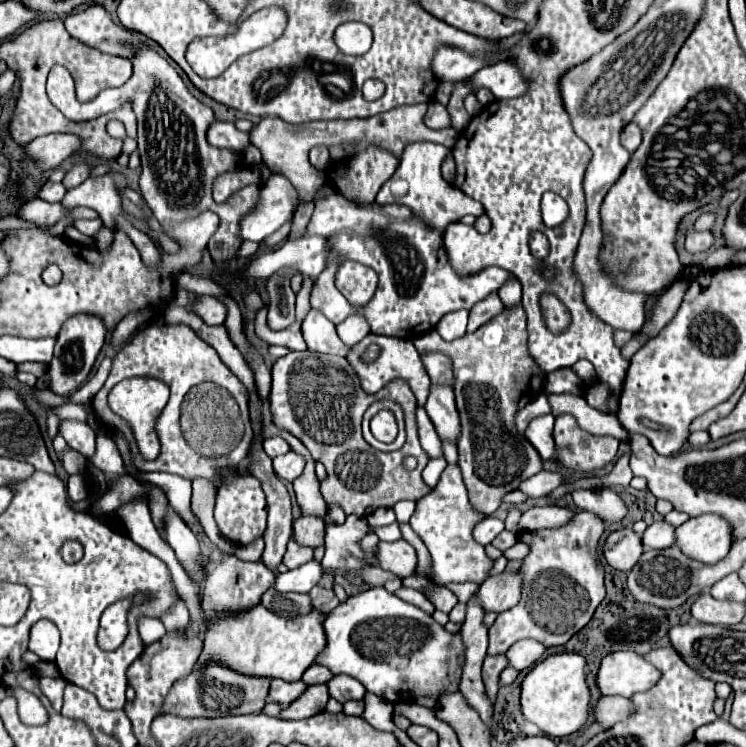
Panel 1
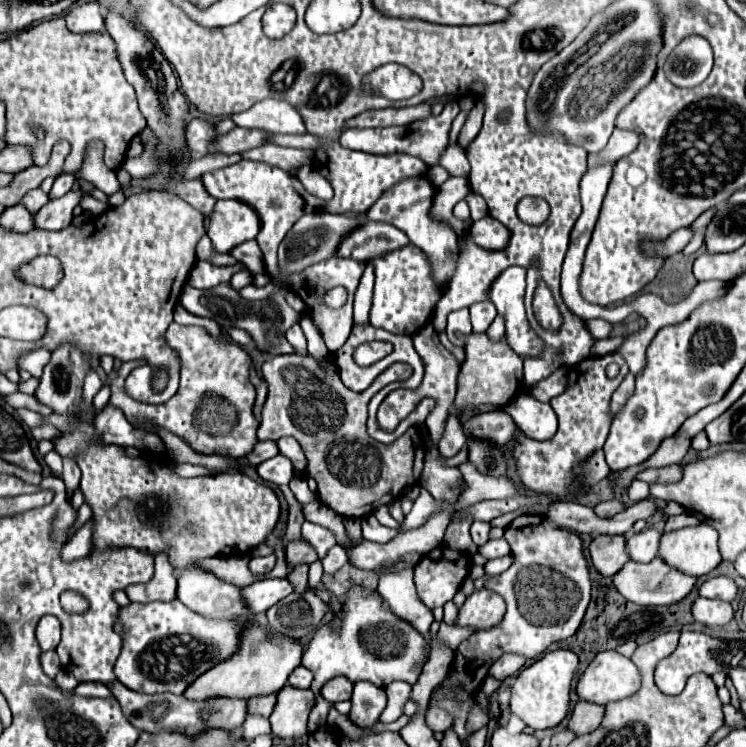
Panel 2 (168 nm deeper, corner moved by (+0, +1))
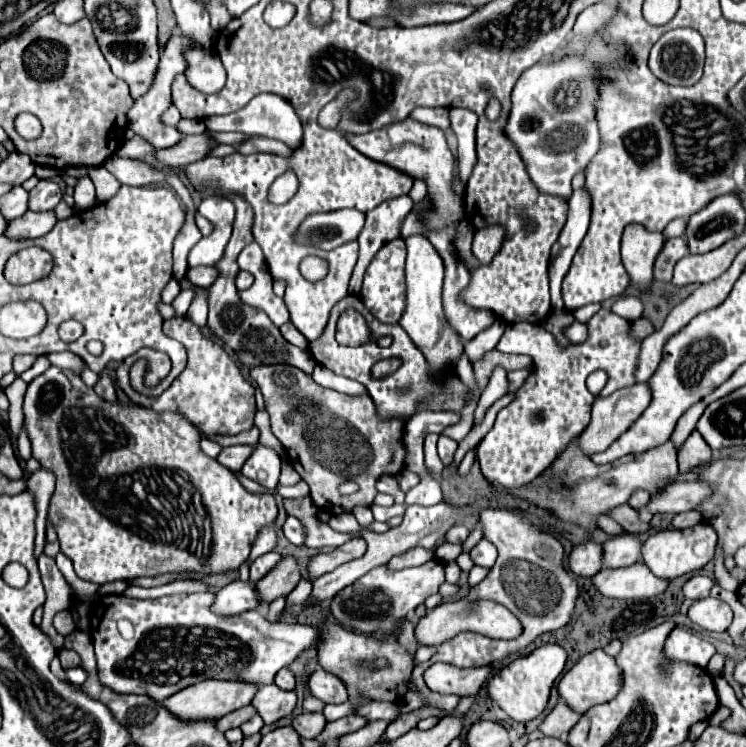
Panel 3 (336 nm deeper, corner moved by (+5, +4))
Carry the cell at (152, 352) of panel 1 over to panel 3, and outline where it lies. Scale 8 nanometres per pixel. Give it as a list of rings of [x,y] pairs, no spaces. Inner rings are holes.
[[[174,318],[164,322],[164,332],[178,342],[184,344],[188,352],[188,366],[186,370],[172,382],[172,386],[156,398],[148,398],[142,394],[136,394],[132,390],[128,380],[128,370],[138,359],[146,358],[136,352],[129,356],[118,366],[116,370],[116,384],[128,394],[128,398],[144,408],[150,408],[154,412],[178,412],[188,422],[192,422],[204,438],[210,436],[236,436],[240,432],[246,432],[254,426],[254,414],[256,414],[256,402],[254,402],[254,386],[242,376],[236,362],[228,356],[223,344],[218,340],[212,340],[202,332],[200,326],[190,322],[188,318]]]

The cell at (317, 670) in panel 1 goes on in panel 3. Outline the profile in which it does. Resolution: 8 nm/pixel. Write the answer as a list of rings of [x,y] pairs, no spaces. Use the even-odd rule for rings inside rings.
[[[282,668],[282,670],[276,674],[274,682],[276,682],[276,686],[280,686],[282,690],[294,690],[294,686],[296,686],[296,678],[294,678],[294,672],[292,672],[290,668]]]

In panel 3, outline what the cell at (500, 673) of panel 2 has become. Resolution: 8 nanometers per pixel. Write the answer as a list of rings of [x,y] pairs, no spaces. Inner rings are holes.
[[[432,664],[426,670],[424,680],[430,686],[430,690],[436,690],[440,694],[470,696],[470,694],[478,694],[482,684],[488,682],[488,678],[492,678],[492,672],[494,672],[492,666],[460,670],[448,664]]]

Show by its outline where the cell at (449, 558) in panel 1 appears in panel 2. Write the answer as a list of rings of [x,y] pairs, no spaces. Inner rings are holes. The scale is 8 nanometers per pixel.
[[[439,545],[427,555],[423,555],[421,561],[415,565],[415,587],[417,587],[417,595],[421,603],[429,609],[443,607],[459,591],[463,579],[469,575],[469,567],[471,567],[469,557],[465,553],[449,549],[445,545]]]

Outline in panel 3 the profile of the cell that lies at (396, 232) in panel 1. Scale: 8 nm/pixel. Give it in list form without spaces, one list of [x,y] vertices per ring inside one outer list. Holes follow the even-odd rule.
[[[396,238],[388,244],[382,246],[382,250],[376,254],[376,258],[370,262],[366,276],[364,276],[364,286],[362,286],[362,302],[364,306],[384,324],[398,324],[404,308],[406,308],[406,272],[404,272],[404,262],[406,262],[406,246],[402,238]]]

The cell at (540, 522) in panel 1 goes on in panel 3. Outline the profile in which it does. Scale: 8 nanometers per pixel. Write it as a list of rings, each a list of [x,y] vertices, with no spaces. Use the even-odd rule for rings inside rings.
[[[676,482],[656,492],[644,510],[652,514],[680,514],[694,510],[704,498],[708,498],[708,486],[702,482]]]

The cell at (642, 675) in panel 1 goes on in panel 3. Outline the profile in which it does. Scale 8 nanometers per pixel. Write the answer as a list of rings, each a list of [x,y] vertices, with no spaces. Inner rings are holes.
[[[594,650],[564,674],[564,678],[558,684],[558,694],[576,712],[586,712],[590,706],[612,700],[620,692],[620,688],[622,688],[622,670],[616,664],[616,660],[608,656],[604,650]]]

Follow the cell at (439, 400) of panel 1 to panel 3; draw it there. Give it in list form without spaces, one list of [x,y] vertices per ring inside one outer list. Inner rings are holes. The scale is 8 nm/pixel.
[[[440,436],[440,440],[438,440],[438,454],[440,454],[444,466],[448,466],[448,464],[452,462],[452,456],[454,456],[456,448],[458,448],[458,444],[456,444],[452,438]]]

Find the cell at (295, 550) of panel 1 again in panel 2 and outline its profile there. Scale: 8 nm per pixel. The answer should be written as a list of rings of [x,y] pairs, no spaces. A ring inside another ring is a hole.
[[[299,565],[299,567],[295,567],[295,569],[291,571],[291,575],[287,575],[287,579],[291,581],[295,593],[307,591],[307,569],[309,569],[307,565]]]

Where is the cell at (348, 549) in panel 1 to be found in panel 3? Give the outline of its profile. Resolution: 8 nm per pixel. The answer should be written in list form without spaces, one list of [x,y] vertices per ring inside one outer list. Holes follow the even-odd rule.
[[[288,516],[282,530],[284,530],[284,536],[286,536],[292,544],[296,544],[296,546],[302,546],[302,544],[304,544],[304,540],[306,540],[306,530],[304,530],[302,522],[300,522],[296,516]]]

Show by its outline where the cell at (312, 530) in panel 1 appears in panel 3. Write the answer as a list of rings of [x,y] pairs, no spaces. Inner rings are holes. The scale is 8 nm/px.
[[[282,556],[282,560],[262,580],[256,582],[256,590],[260,590],[260,598],[264,598],[268,604],[278,598],[278,594],[290,594],[300,578],[298,560],[294,556]]]

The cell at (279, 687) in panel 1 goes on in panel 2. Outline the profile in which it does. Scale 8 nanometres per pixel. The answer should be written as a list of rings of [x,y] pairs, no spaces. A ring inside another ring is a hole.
[[[265,695],[265,697],[253,697],[249,699],[249,715],[257,713],[261,717],[269,717],[271,711],[273,711],[273,705],[275,705],[275,695]]]

